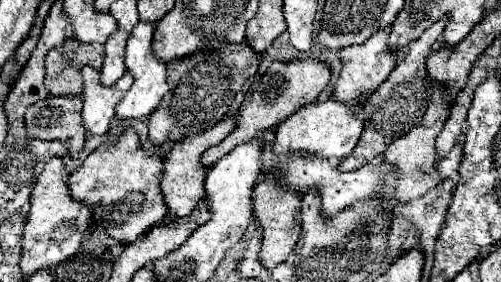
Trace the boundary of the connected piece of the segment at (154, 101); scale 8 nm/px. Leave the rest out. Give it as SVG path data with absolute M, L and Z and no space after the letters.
M138 22L128 38L128 46L126 46L126 66L128 72L132 72L134 76L134 84L132 88L126 92L126 96L118 102L116 106L116 116L118 118L144 118L150 116L154 112L154 108L160 104L162 96L170 90L168 86L168 78L166 78L166 62L158 60L152 54L152 36L154 36L154 22Z

